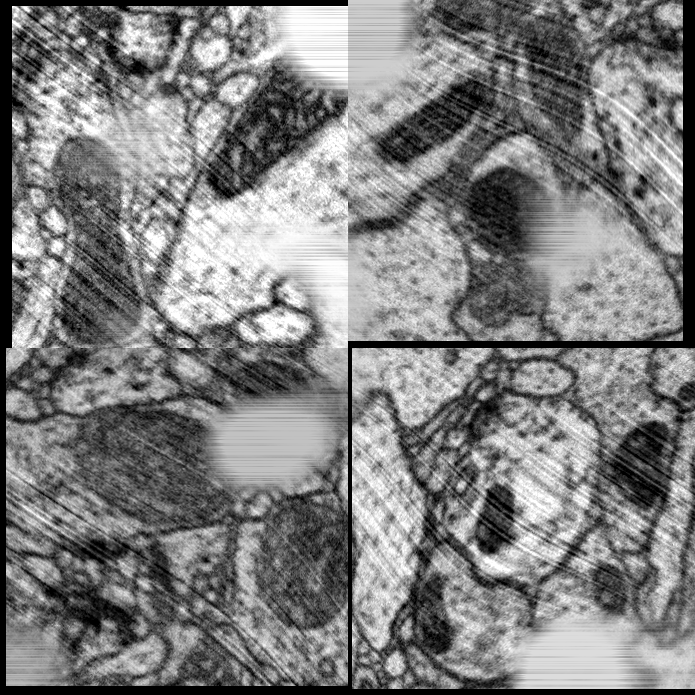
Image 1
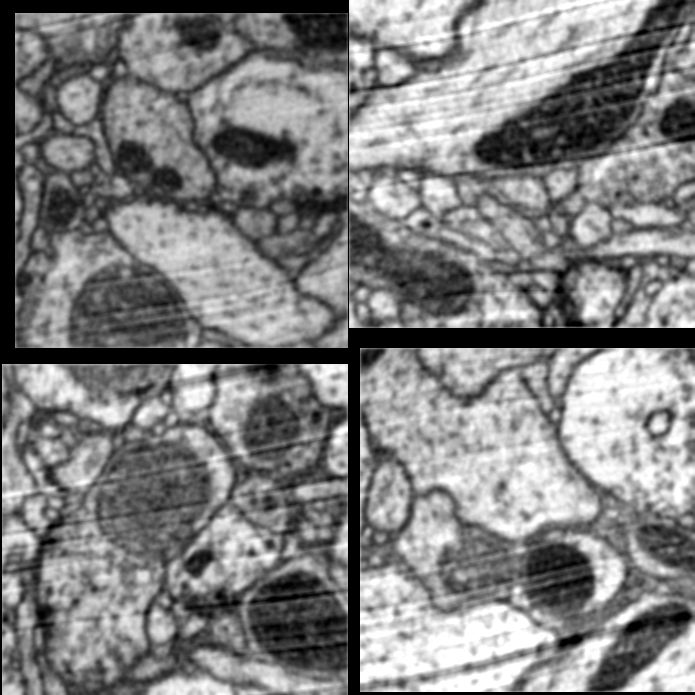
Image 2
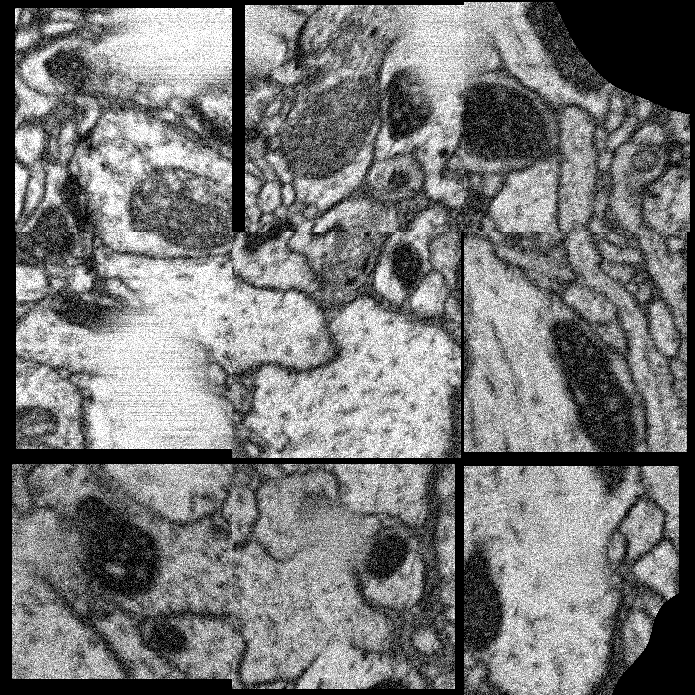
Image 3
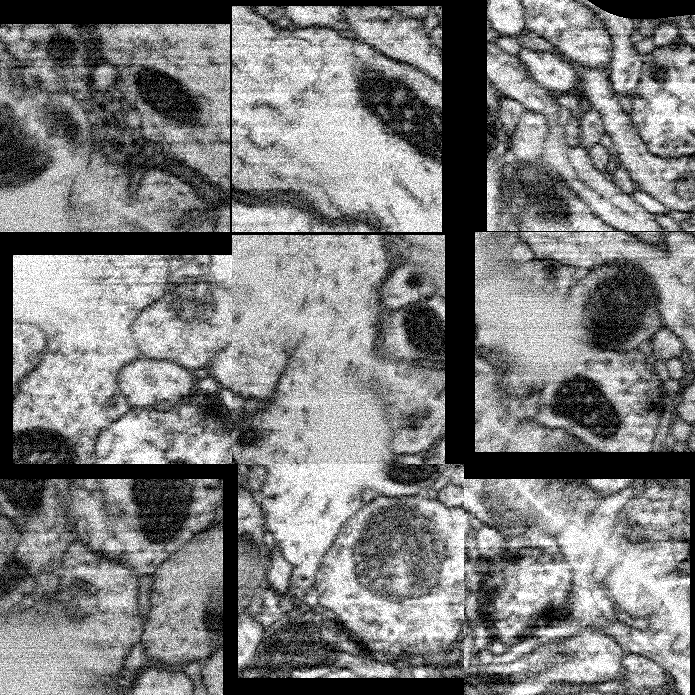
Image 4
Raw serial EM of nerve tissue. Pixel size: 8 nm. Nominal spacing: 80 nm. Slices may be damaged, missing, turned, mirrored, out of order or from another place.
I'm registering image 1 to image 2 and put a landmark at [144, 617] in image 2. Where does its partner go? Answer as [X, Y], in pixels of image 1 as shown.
[16, 419]

